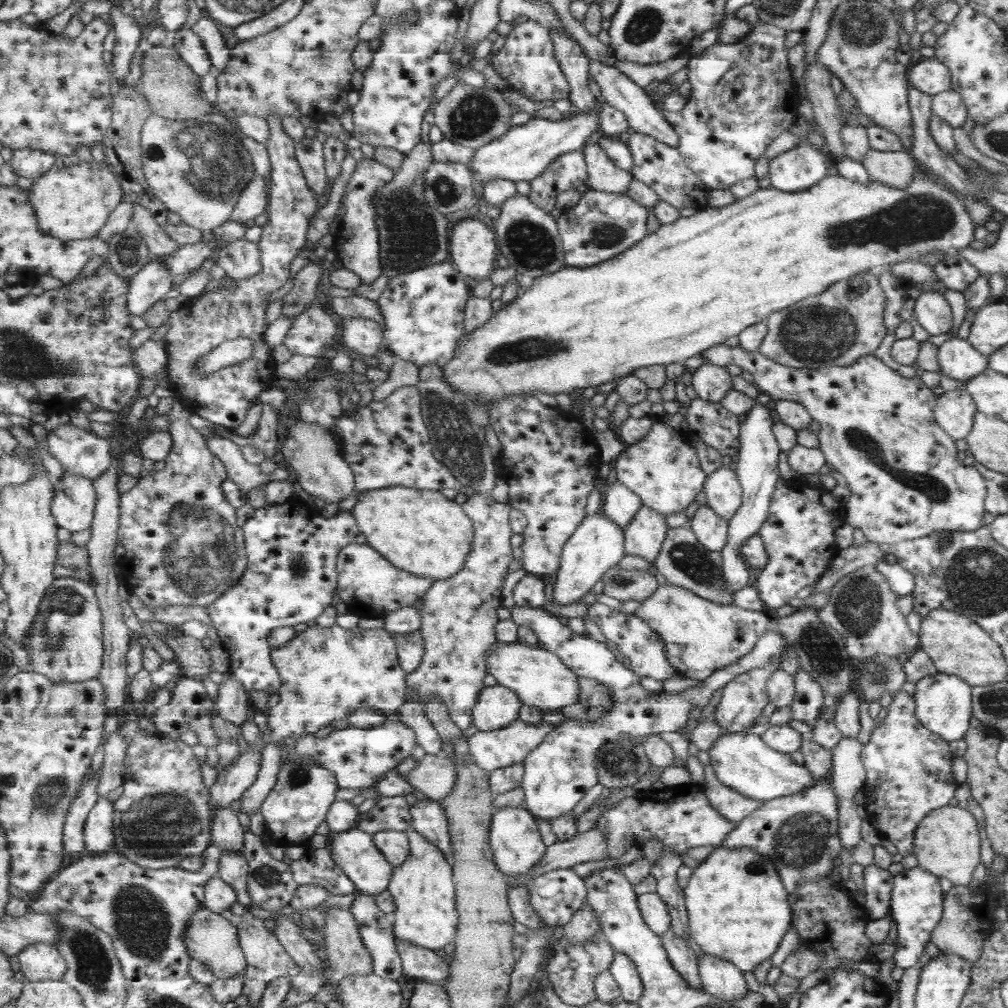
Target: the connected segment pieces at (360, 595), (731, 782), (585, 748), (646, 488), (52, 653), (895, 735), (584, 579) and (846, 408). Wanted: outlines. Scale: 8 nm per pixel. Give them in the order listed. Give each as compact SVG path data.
M352 543L342 551L338 563L339 594L349 608L349 613L366 618L386 618L394 612L414 607L418 600L425 600L436 580L398 568L377 548L370 544Z
M740 731L721 734L708 753L710 766L722 784L758 802L766 803L768 800L788 797L804 791L814 783L813 776L804 765L798 765L790 755L770 748L760 735L754 733Z
M517 604L512 612L512 618L519 627L534 628L534 632L540 637L541 646L558 653L558 656L561 656L562 660L565 660L566 664L569 664L570 668L581 677L596 678L604 682L614 697L614 708L610 710L608 716L592 722L565 720L525 760L526 774L522 788L526 791L527 797L524 804L541 820L572 815L574 808L584 800L584 796L601 783L598 767L601 750L606 743L627 741L629 738L640 738L660 732L680 732L682 728L688 726L692 706L706 706L715 690L724 688L726 683L734 680L735 675L754 668L764 668L772 662L779 664L782 654L786 652L786 646L791 644L778 630L766 630L752 651L739 658L735 664L706 677L698 686L680 693L662 690L652 694L642 686L641 676L631 667L626 667L624 662L619 662L606 643L577 634L568 623L562 622L560 616L550 614L546 608L524 607Z
M663 419L656 420L652 432L644 440L628 446L615 464L618 481L640 494L646 506L664 516L688 510L696 494L705 486L705 472L698 466L696 451L690 448L687 434L672 428Z
M59 577L49 588L25 649L36 672L62 682L86 682L99 678L105 667L105 616L93 582Z
M898 690L892 696L887 716L863 745L861 760L866 769L862 791L867 819L878 824L882 839L892 842L898 854L912 855L918 824L933 810L946 807L958 788L948 742L920 724L913 696Z
M603 510L598 514L587 515L586 520L565 546L562 566L557 574L553 592L553 602L560 606L570 606L580 602L596 588L596 584L602 581L612 568L625 559L628 552L624 528L620 528Z
M720 344L710 347L702 355L708 359L706 364L720 365L737 365L744 371L751 373L754 376L754 384L756 389L766 396L770 396L773 400L792 400L798 405L801 405L813 420L816 420L820 426L820 432L817 434L820 443L820 450L824 453L825 462L829 463L836 469L836 475L844 477L851 490L849 500L844 502L846 508L845 522L853 527L860 528L866 536L867 542L876 543L897 543L901 540L914 540L921 536L926 536L934 531L964 531L972 532L978 528L985 526L983 516L986 514L985 498L987 488L982 476L971 466L964 466L957 460L958 449L956 449L955 440L950 438L934 420L933 409L936 405L937 396L932 389L927 388L919 377L904 378L900 376L900 372L892 370L886 364L880 362L873 355L862 356L861 359L850 364L848 367L821 367L815 369L808 368L790 368L770 360L763 356L760 352L749 352L746 349L737 347L728 347L725 344Z

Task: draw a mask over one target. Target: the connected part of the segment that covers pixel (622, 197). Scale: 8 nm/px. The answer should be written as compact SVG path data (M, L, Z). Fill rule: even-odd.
M592 189L579 203L562 212L557 220L565 244L567 265L593 267L636 246L650 234L648 216L652 212L628 194Z

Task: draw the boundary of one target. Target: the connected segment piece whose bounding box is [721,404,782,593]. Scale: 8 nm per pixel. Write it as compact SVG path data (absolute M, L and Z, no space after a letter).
M760 404L755 406L742 417L740 424L739 436L739 452L738 464L736 464L736 474L740 479L741 487L744 489L744 502L738 508L736 514L728 521L728 540L721 550L724 558L725 578L726 584L733 589L735 593L737 590L744 588L750 580L750 572L748 572L748 563L742 556L742 544L754 534L758 534L758 530L762 528L762 524L766 522L768 510L770 510L770 500L772 494L778 484L781 476L779 472L779 456L781 448L772 432L772 423L774 420L770 417L770 411Z

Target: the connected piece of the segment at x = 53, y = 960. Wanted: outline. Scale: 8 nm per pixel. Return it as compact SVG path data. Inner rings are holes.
M34 944L18 957L21 962L20 976L27 981L64 980L68 974L68 962L55 945Z

